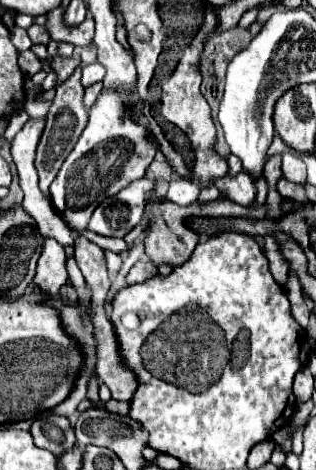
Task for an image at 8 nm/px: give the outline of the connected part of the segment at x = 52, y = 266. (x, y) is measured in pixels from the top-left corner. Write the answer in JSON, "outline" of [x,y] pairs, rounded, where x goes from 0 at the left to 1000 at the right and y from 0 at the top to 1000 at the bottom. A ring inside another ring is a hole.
{"outline":[[[142,509],[136,538],[117,560],[117,581],[104,589],[104,611],[117,611],[155,636],[187,632],[193,611],[212,602],[212,568],[206,568],[206,534],[174,509]]]}

